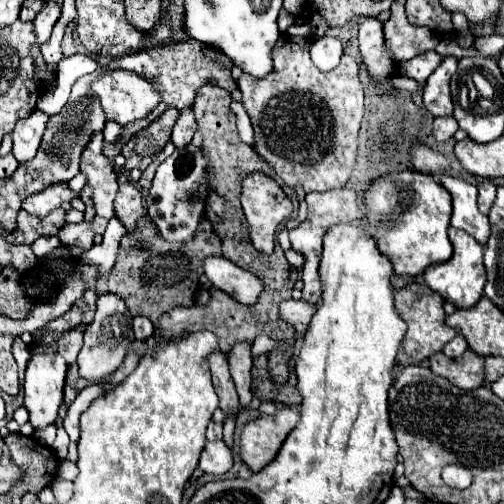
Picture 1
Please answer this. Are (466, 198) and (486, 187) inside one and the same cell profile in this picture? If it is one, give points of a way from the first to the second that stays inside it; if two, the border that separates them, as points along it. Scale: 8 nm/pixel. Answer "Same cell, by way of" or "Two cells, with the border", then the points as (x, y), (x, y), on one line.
Two cells, with the border (476, 185), (478, 192), (477, 204), (480, 213), (483, 213), (484, 215), (488, 216)

